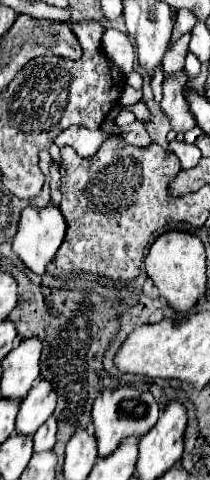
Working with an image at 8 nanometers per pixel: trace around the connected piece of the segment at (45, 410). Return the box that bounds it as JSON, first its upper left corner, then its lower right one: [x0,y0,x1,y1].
[16,380,56,436]

